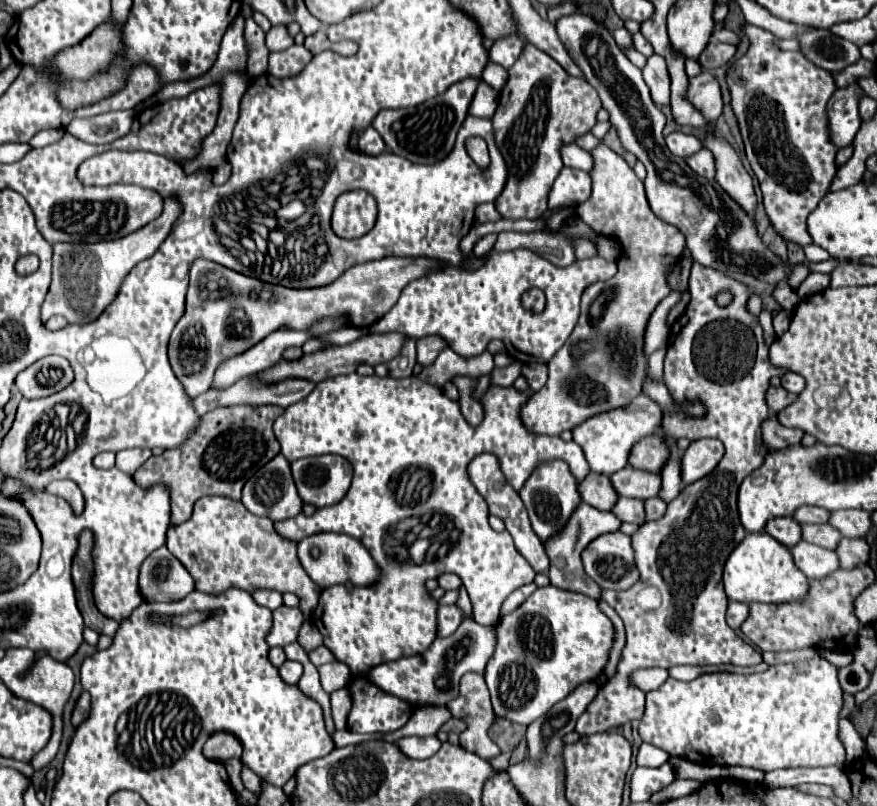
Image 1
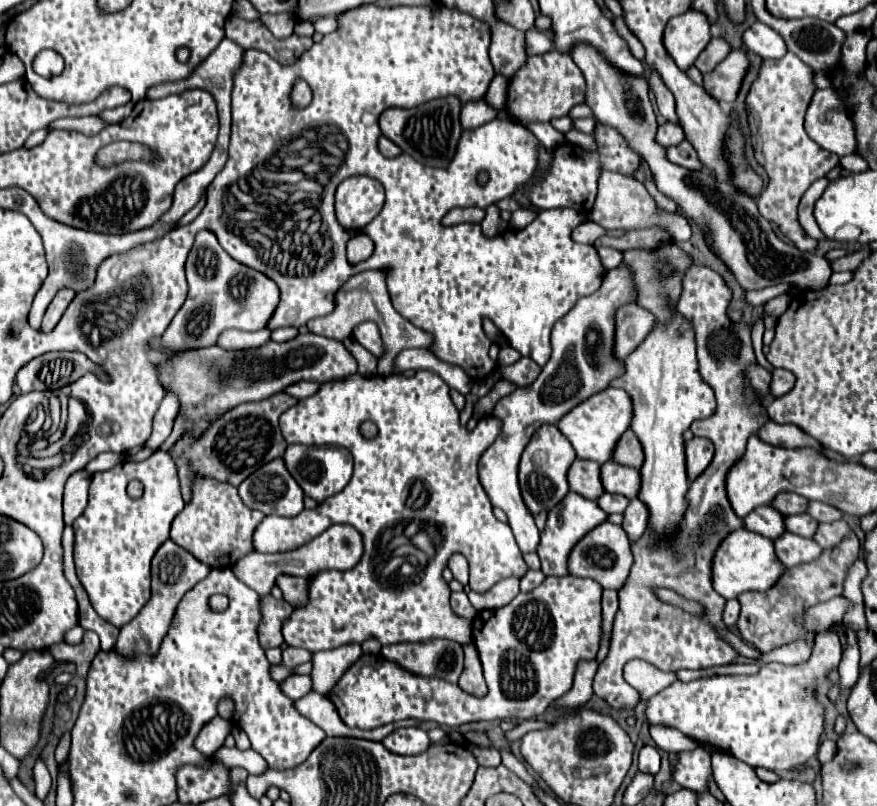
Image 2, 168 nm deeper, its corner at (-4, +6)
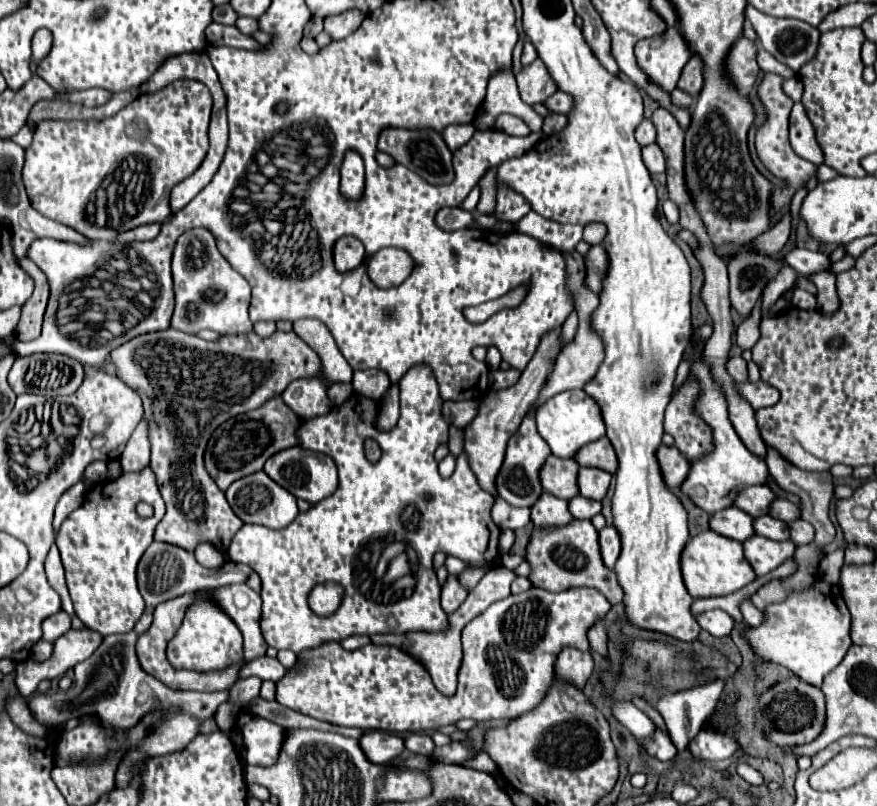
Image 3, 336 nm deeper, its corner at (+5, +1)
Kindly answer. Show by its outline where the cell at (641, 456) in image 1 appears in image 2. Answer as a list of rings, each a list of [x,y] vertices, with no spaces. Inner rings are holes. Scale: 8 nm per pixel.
[[[627,430],[623,434],[623,438],[619,438],[619,444],[615,444],[615,452],[613,452],[613,458],[615,462],[623,464],[623,466],[631,466],[631,468],[641,468],[643,464],[643,448],[637,440],[637,436]]]

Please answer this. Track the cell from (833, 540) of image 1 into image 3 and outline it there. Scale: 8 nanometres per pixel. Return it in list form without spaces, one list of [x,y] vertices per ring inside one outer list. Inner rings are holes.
[[[770,515],[754,519],[754,529],[756,529],[758,535],[768,537],[768,539],[776,539],[776,541],[786,541],[786,539],[790,539],[790,529],[788,529],[788,525],[786,525],[784,521],[780,521],[780,519],[770,517]]]

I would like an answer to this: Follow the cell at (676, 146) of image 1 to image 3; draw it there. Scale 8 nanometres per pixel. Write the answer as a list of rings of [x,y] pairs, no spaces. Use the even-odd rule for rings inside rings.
[[[644,119],[642,125],[636,129],[636,141],[638,141],[642,147],[656,143],[656,127],[652,125],[650,119]]]

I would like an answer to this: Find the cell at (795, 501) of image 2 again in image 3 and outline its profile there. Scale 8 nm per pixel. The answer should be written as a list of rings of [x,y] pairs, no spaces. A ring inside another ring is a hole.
[[[756,485],[746,489],[746,493],[738,495],[738,501],[734,501],[736,507],[744,509],[748,515],[752,517],[762,517],[770,513],[770,505],[776,501],[778,497],[774,495],[774,491],[768,485]]]

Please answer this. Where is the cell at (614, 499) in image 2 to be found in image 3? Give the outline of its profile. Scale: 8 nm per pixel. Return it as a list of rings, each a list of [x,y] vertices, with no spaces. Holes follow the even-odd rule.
[[[582,495],[570,499],[568,505],[570,505],[570,513],[574,513],[576,519],[592,519],[594,515],[602,513],[602,503],[600,501],[586,499]]]

